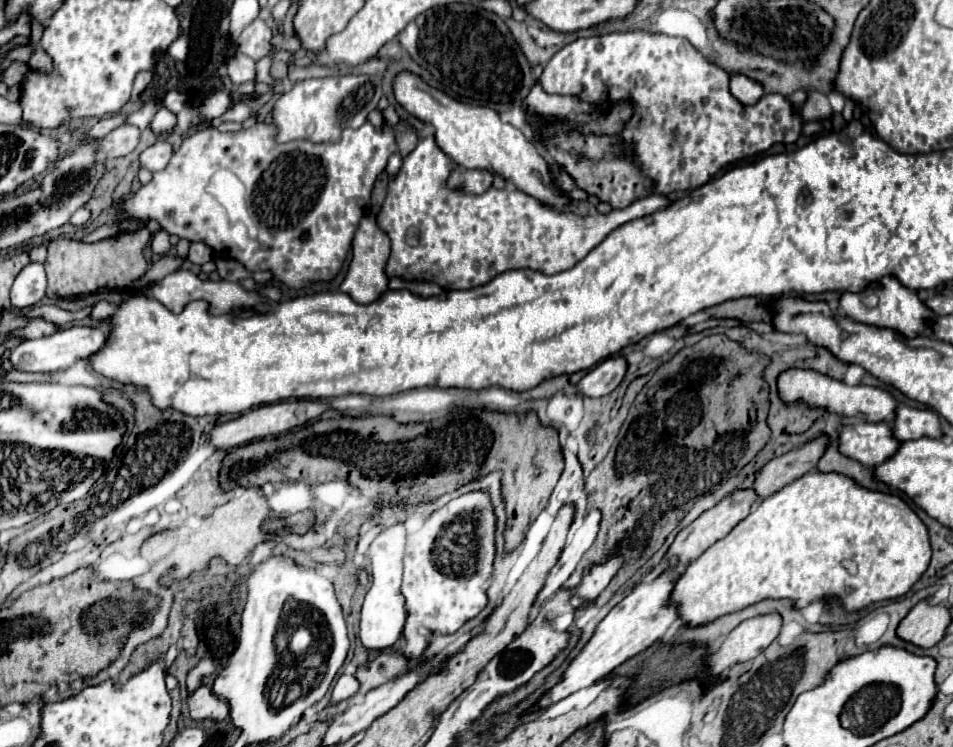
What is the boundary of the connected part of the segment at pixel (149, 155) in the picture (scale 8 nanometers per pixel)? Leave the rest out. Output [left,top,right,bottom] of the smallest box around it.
[139,140,173,172]

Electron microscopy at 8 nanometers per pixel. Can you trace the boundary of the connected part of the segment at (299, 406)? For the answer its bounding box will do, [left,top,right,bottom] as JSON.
[209,400,327,452]

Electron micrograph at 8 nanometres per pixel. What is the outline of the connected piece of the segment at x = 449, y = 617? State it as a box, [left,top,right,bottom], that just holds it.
[401,490,497,660]

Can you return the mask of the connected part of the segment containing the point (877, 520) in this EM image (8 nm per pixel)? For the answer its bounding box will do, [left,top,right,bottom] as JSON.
[673,470,929,626]

